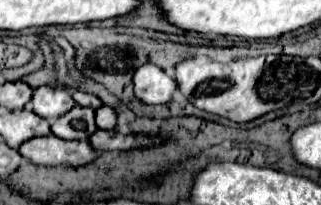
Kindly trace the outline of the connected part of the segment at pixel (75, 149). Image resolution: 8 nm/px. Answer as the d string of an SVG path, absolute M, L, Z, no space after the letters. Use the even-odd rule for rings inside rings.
M55 134L31 138L21 144L19 152L23 158L41 166L67 164L77 168L87 166L97 158L95 148L89 144L89 140L63 140Z

